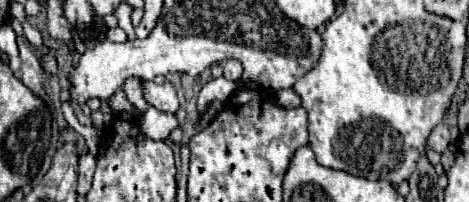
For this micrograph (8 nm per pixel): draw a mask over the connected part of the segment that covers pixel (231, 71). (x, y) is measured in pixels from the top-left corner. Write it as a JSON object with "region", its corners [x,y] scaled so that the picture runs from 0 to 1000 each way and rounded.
{"region":[[[480,297],[475,307],[475,376],[484,396],[505,406],[514,386],[514,356],[518,356],[518,337],[514,337],[514,317],[505,297]]]}

